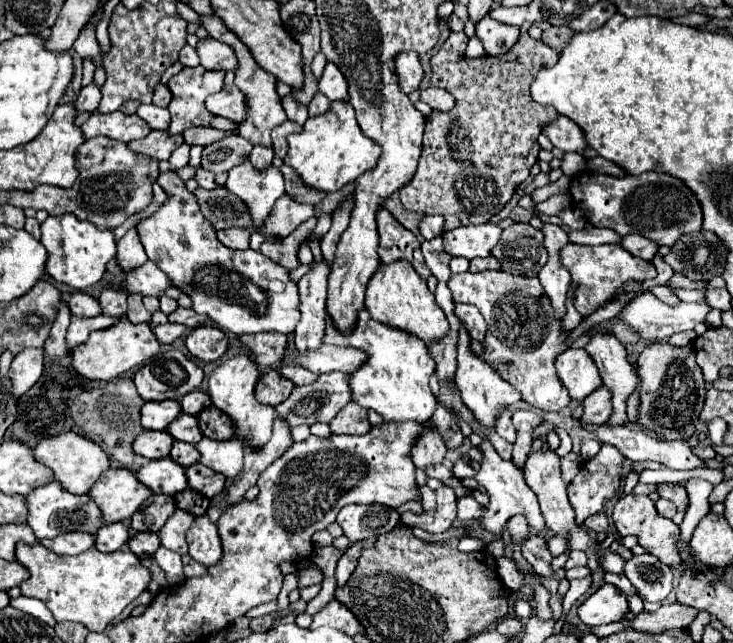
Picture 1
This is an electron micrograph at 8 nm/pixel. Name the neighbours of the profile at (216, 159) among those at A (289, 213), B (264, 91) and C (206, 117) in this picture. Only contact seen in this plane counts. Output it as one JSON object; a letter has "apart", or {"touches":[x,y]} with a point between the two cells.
{"A":"apart","B":{"touches":[245,139]},"C":"apart"}

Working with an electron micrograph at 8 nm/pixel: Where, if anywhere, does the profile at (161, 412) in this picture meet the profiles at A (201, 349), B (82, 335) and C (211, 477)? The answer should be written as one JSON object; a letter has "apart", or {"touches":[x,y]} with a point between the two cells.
{"A":"apart","B":"apart","C":"apart"}

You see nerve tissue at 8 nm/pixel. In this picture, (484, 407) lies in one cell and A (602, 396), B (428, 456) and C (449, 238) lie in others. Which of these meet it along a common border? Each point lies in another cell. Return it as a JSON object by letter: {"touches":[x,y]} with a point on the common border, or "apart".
{"A":"apart","B":"apart","C":"apart"}

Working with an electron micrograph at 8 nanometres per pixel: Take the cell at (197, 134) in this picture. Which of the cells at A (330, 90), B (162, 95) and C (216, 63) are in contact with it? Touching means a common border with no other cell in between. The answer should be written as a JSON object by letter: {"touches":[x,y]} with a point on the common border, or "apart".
{"A":"apart","B":"apart","C":"apart"}

